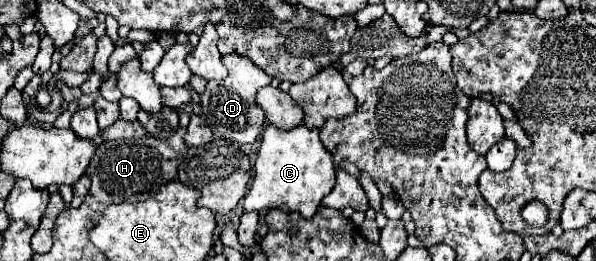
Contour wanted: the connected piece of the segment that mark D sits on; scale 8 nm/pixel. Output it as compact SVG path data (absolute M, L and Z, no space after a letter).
M240 54L222 56L222 62L224 66L228 66L230 74L222 82L212 80L206 84L206 90L202 94L202 104L200 104L204 120L208 122L210 128L220 132L228 140L234 140L238 144L254 144L258 138L256 134L264 130L264 112L260 110L260 106L256 106L254 96L258 88L268 86L272 78L264 70L260 70L256 64L252 64L250 58Z

